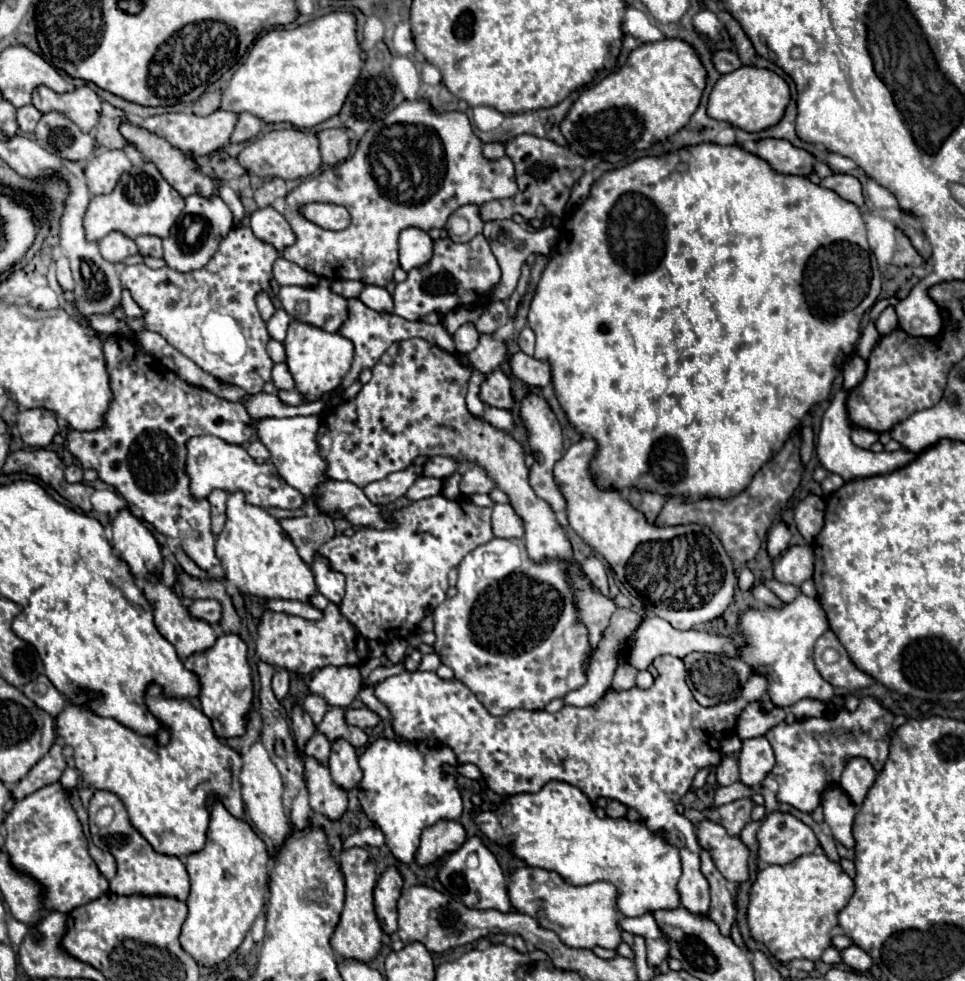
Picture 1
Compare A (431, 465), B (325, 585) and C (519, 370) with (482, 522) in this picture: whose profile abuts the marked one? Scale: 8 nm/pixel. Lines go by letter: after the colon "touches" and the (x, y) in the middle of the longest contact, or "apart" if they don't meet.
A: apart
B: touches (337, 571)
C: apart

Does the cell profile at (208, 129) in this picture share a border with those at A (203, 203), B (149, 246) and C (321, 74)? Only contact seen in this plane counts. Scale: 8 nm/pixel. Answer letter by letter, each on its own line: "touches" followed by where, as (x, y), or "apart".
A: apart
B: apart
C: touches (229, 111)

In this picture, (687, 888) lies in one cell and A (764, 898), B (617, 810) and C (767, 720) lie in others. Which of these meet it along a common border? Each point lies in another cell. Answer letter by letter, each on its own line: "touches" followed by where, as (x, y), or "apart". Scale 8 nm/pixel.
A: apart
B: touches (619, 801)
C: touches (741, 712)

